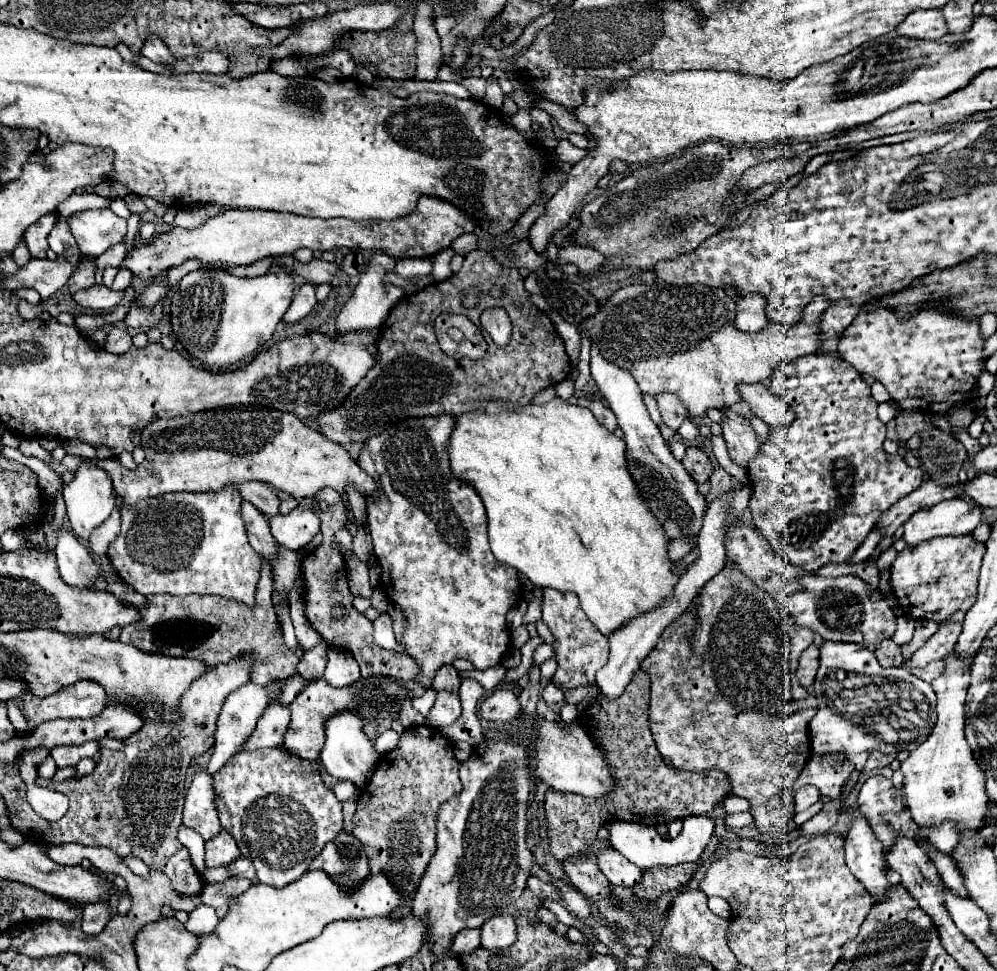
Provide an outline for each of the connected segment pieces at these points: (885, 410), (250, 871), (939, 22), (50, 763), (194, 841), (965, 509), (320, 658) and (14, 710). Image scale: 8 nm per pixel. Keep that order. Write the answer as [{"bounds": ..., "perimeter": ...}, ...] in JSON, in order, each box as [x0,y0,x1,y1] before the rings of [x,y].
[{"bounds":[878,401,898,423],"perimeter":[[[884,401],[884,403],[878,405],[878,417],[884,423],[888,423],[890,419],[894,419],[896,417],[896,411],[898,411],[898,405],[894,401]]]},{"bounds":[228,857,254,879],"perimeter":[[[244,857],[232,861],[232,863],[228,865],[228,869],[230,869],[230,877],[254,879],[254,865],[252,865],[252,861],[248,861],[248,859],[244,859]]]},{"bounds":[896,9,946,41],"perimeter":[[[926,9],[910,13],[898,27],[896,33],[908,39],[924,39],[924,41],[936,41],[942,35],[946,35],[944,19],[940,17],[938,9]]]},{"bounds":[38,757,58,779],"perimeter":[[[46,757],[40,765],[40,769],[38,769],[38,775],[40,775],[42,779],[52,779],[54,773],[56,773],[56,769],[58,769],[58,767],[56,767],[54,759],[52,759],[52,757]]]},{"bounds":[178,825,206,873],"perimeter":[[[184,825],[178,829],[178,839],[190,851],[190,857],[192,857],[192,863],[194,863],[196,871],[204,873],[204,869],[206,869],[206,863],[204,863],[204,839],[196,831],[192,831],[192,829],[184,827]]]},{"bounds":[902,499,980,545],"perimeter":[[[946,499],[916,511],[902,527],[906,545],[920,545],[944,535],[970,535],[980,525],[980,507],[966,499]]]},{"bounds":[298,645,328,681],"perimeter":[[[320,645],[320,649],[310,649],[308,653],[304,653],[304,657],[298,663],[298,673],[306,679],[306,681],[318,681],[324,677],[324,669],[328,663],[328,645]]]},{"bounds":[6,699,30,733],"perimeter":[[[14,699],[6,701],[6,707],[8,707],[8,717],[10,717],[12,725],[16,727],[16,731],[18,731],[18,733],[28,733],[28,731],[30,731],[30,727],[26,725],[26,719],[24,719],[24,715],[22,715],[20,707],[16,705],[16,701],[14,701]]]}]

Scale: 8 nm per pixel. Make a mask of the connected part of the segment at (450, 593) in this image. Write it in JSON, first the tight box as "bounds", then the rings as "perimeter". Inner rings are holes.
{"bounds":[358,415,521,689],"perimeter":[[[452,415],[408,419],[396,427],[388,427],[388,433],[370,437],[358,457],[360,467],[378,481],[380,497],[376,501],[368,499],[368,529],[374,553],[384,569],[382,587],[386,597],[406,617],[400,645],[404,647],[404,653],[416,659],[416,681],[424,689],[432,685],[443,665],[452,664],[455,659],[468,659],[476,669],[500,665],[510,643],[506,613],[519,602],[521,595],[518,571],[496,561],[490,551],[486,511],[480,497],[470,485],[456,481],[450,473],[448,441],[452,429]]]}

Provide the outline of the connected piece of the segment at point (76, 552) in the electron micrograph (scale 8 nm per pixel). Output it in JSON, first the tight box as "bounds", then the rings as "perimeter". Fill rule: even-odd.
{"bounds":[56,527,100,587],"perimeter":[[[58,527],[56,531],[56,559],[62,579],[72,587],[92,587],[100,567],[90,555],[84,543],[80,543],[68,529]]]}

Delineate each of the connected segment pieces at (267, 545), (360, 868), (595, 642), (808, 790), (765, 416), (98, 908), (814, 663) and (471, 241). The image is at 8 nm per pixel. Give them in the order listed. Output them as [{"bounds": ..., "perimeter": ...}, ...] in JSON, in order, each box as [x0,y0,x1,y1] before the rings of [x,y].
[{"bounds":[240,501,276,561],"perimeter":[[[247,501],[242,502],[240,513],[246,523],[246,533],[248,533],[250,545],[254,547],[256,553],[260,553],[268,561],[272,561],[272,553],[276,553],[276,541],[268,529],[268,519]]]},{"bounds":[310,831,368,889],"perimeter":[[[340,831],[334,841],[330,841],[320,857],[312,861],[310,869],[324,869],[330,877],[344,885],[346,889],[354,889],[364,877],[368,877],[368,855],[360,841],[346,831]]]},{"bounds":[542,589,608,689],"perimeter":[[[544,589],[544,603],[542,603],[542,621],[548,625],[552,635],[556,637],[556,661],[558,671],[552,677],[562,689],[572,689],[594,681],[594,675],[602,665],[608,661],[608,637],[602,635],[592,621],[588,621],[586,613],[580,609],[578,597],[574,593],[558,593],[556,589]]]},{"bounds":[794,785,820,811],"perimeter":[[[808,785],[800,789],[800,793],[796,793],[794,799],[796,799],[796,811],[804,811],[820,799],[820,791],[814,785]]]},{"bounds":[738,383,794,427],"perimeter":[[[742,383],[738,387],[742,401],[746,401],[756,417],[766,421],[770,427],[784,427],[788,421],[792,421],[794,413],[788,409],[784,401],[780,401],[776,395],[772,395],[764,383]]]},{"bounds":[82,905,112,935],"perimeter":[[[86,905],[84,907],[84,919],[82,919],[82,931],[86,935],[96,935],[104,929],[104,925],[110,921],[112,913],[108,905]]]},{"bounds":[796,645,818,689],"perimeter":[[[810,645],[810,647],[802,653],[800,665],[798,665],[798,671],[796,671],[796,677],[798,677],[798,681],[800,681],[800,685],[802,685],[804,689],[810,689],[810,687],[812,687],[816,669],[818,669],[818,647],[816,647],[816,645]]]},{"bounds":[450,233,478,255],"perimeter":[[[468,233],[468,235],[460,235],[456,241],[452,241],[450,245],[458,255],[466,255],[470,251],[474,251],[478,247],[478,237],[474,233]]]}]

